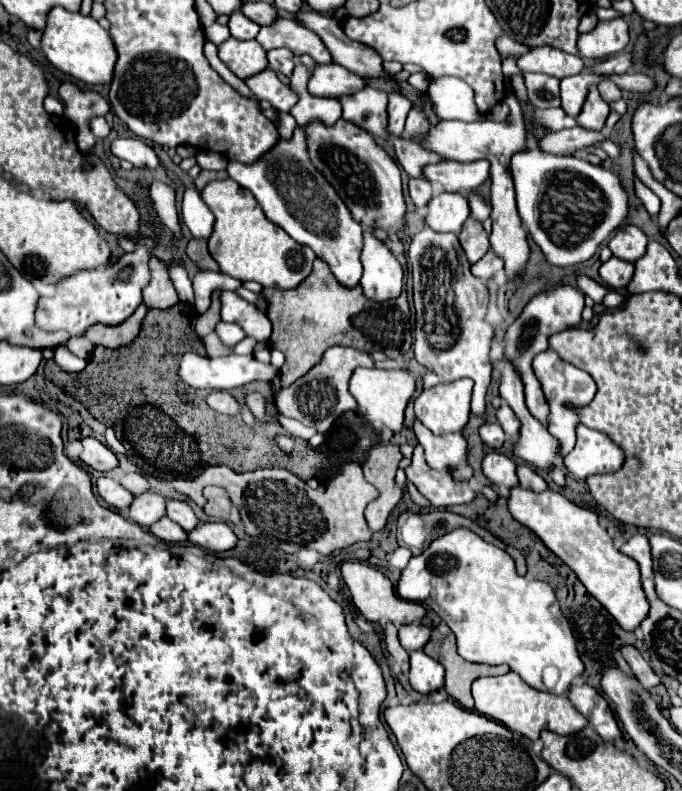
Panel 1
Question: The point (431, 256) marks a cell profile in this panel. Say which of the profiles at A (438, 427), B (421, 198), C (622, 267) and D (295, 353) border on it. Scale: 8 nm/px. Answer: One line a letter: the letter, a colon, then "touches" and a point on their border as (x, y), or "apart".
A: touches (472, 387)
B: apart
C: apart
D: touches (413, 336)

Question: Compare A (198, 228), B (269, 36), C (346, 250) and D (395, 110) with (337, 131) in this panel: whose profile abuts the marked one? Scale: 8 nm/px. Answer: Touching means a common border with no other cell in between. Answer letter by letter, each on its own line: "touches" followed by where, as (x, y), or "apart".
A: apart
B: apart
C: touches (330, 182)
D: apart

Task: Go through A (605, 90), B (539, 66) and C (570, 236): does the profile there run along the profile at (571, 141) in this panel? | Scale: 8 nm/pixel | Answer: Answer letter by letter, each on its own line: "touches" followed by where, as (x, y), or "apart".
A: apart
B: apart
C: touches (555, 154)

